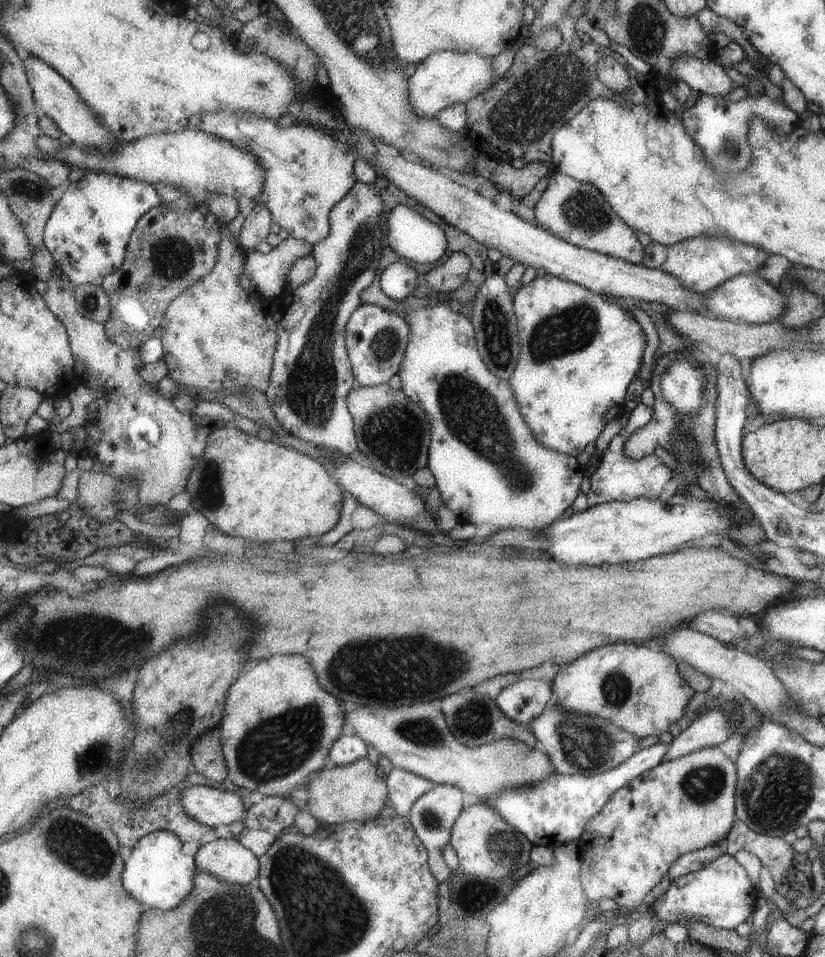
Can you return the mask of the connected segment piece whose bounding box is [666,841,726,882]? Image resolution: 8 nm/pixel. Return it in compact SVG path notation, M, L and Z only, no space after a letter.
M721 841L720 843L707 845L706 847L689 852L686 855L679 856L679 859L676 859L666 872L668 880L671 882L671 880L675 880L677 876L683 876L700 870L705 864L709 864L713 858L725 854L725 841Z

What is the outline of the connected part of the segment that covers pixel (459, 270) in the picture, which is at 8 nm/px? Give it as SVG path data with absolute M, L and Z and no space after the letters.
M453 252L443 264L432 268L424 276L427 286L438 293L449 293L459 288L468 277L470 260L466 253Z

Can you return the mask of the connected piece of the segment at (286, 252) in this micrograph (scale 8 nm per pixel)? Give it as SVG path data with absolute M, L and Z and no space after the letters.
M287 237L267 254L249 251L243 260L244 271L249 274L251 288L259 291L261 298L272 302L273 298L287 290L286 272L298 259L311 254L308 242Z

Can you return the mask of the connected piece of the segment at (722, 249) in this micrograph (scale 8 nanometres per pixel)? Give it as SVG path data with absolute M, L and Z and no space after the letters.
M696 236L693 239L682 240L671 246L663 246L651 241L645 248L645 258L641 264L645 268L655 268L675 276L683 288L705 295L707 292L725 283L726 280L739 274L755 273L765 262L768 254L761 248L743 244L743 242L729 242L729 238L711 238L711 236Z

